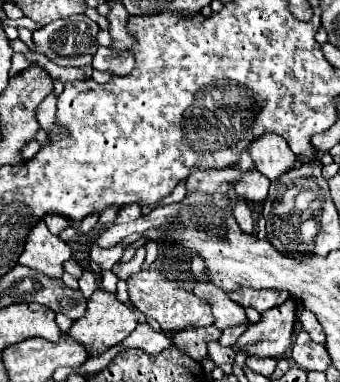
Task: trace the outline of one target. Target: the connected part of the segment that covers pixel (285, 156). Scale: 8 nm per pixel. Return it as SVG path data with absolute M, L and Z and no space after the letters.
M264 133L262 137L256 137L248 145L248 153L254 161L254 167L270 181L290 171L296 163L296 155L276 133Z

